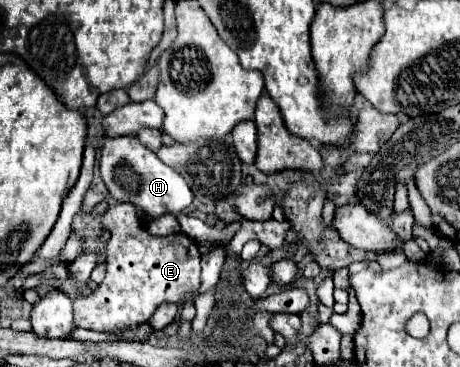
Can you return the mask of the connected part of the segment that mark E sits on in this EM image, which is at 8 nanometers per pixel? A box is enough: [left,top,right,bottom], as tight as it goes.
[86,204,200,332]

